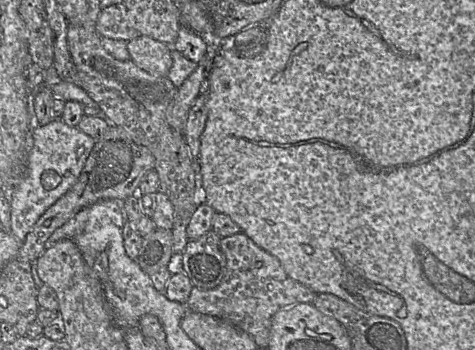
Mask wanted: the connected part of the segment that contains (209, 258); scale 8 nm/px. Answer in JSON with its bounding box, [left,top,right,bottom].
[182,230,226,290]

